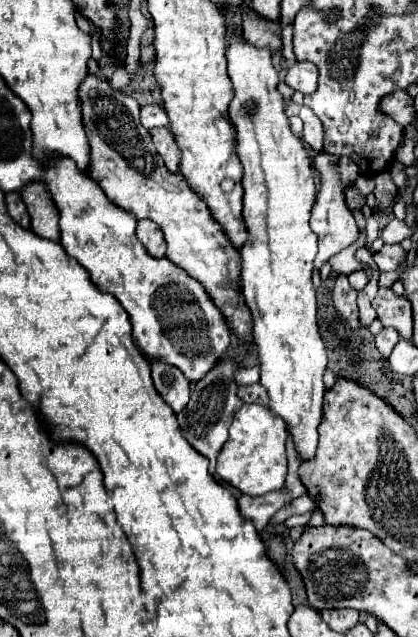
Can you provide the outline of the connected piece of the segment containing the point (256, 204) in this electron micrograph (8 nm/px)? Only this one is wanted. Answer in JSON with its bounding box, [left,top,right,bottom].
[227,34,327,460]

